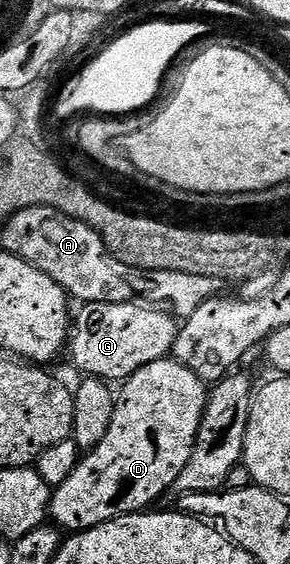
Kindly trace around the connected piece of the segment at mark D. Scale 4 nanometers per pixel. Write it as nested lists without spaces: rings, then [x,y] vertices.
[[[175,359],[155,361],[129,377],[123,382],[121,389],[124,390],[118,393],[110,429],[102,443],[81,456],[78,467],[74,467],[66,483],[55,486],[50,517],[61,530],[93,529],[115,517],[124,517],[127,513],[138,513],[155,506],[152,504],[164,492],[167,494],[178,475],[182,475],[182,467],[190,463],[190,455],[196,449],[198,431],[204,408],[208,405],[210,389],[201,377],[190,371],[190,367],[178,363]]]

